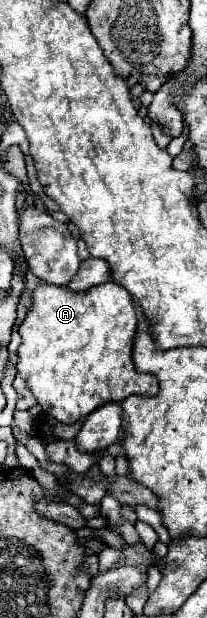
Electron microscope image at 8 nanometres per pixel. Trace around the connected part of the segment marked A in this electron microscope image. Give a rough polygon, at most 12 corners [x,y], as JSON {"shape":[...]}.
{"shape":[[40,283],[16,371],[76,423],[154,395],[130,293]]}

